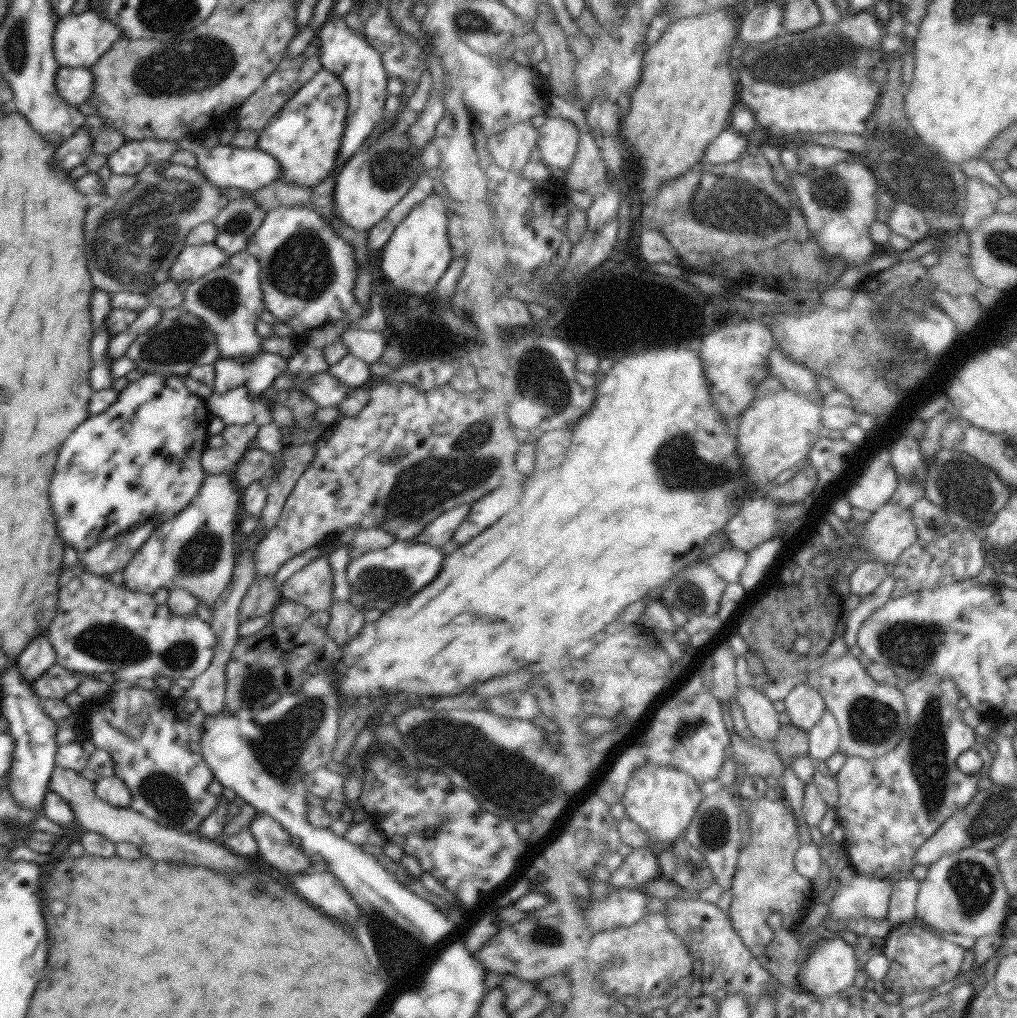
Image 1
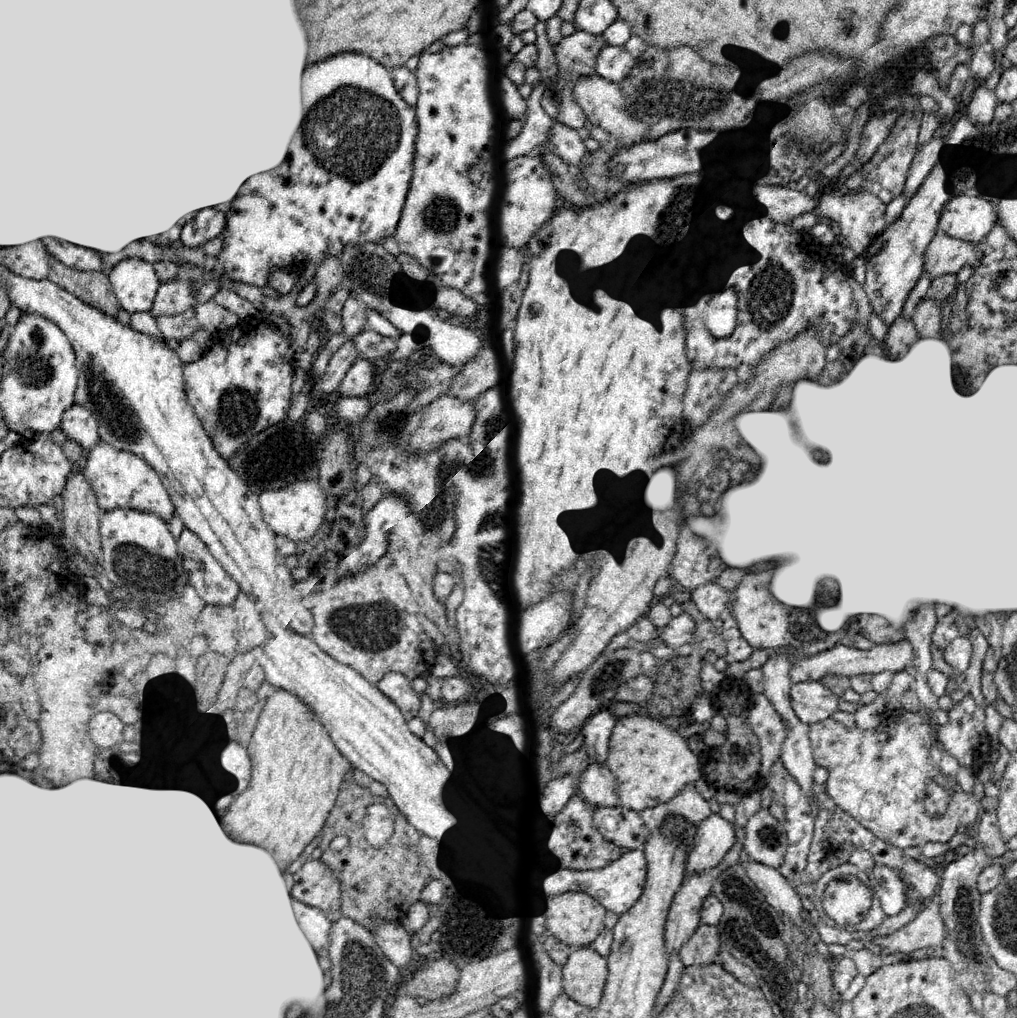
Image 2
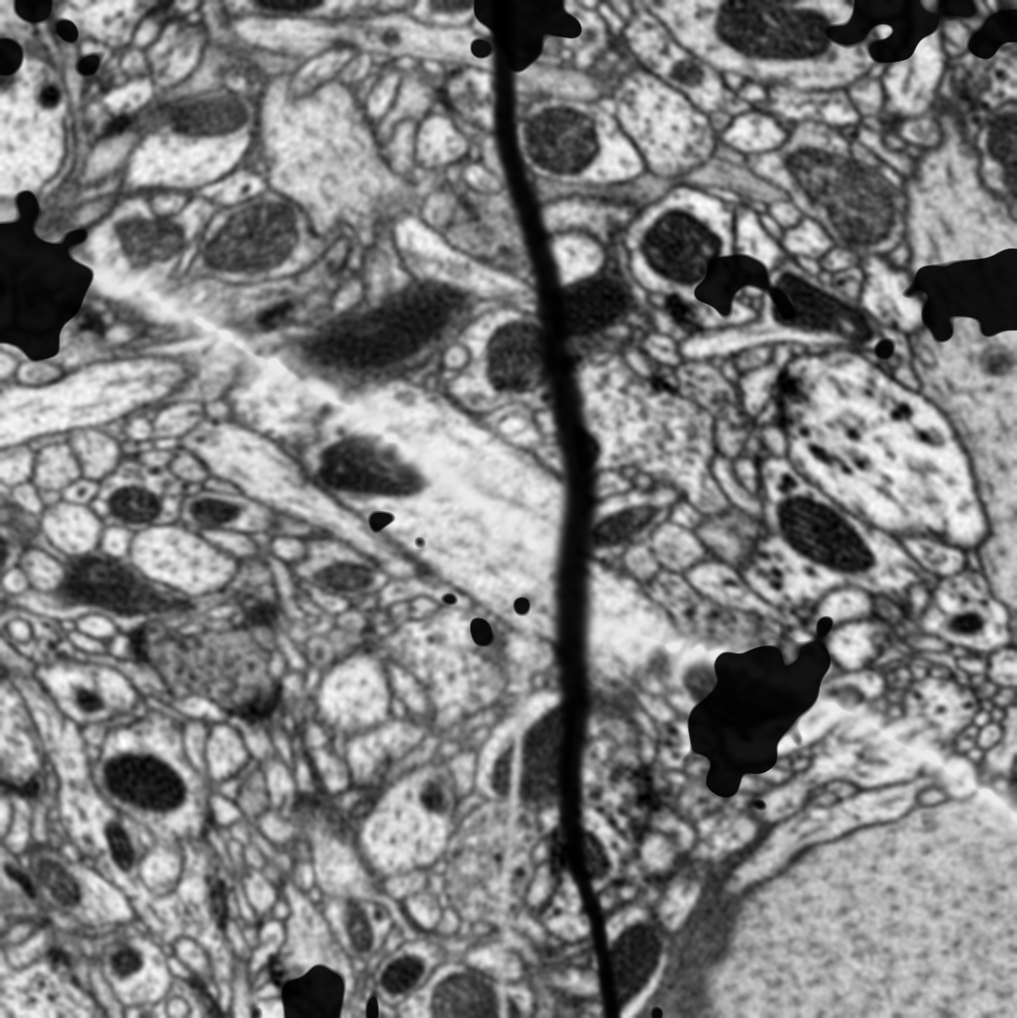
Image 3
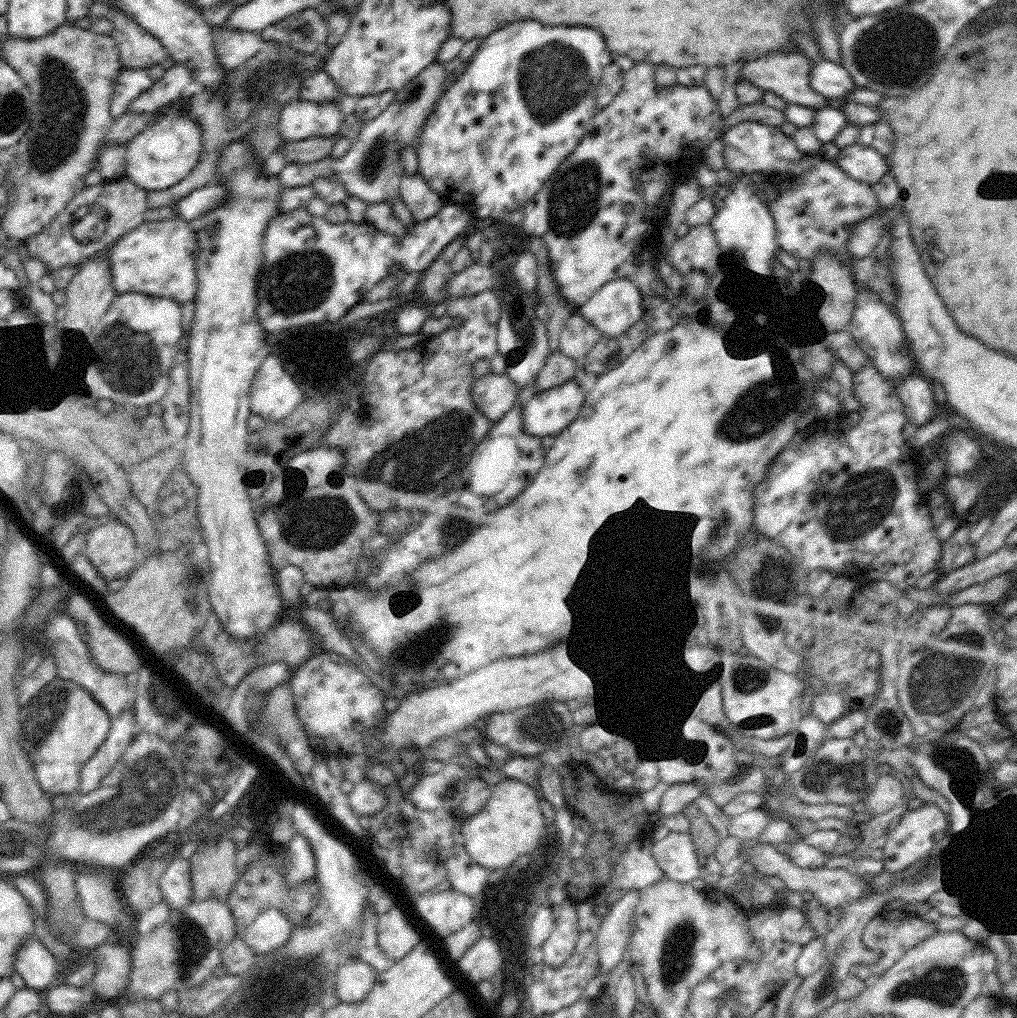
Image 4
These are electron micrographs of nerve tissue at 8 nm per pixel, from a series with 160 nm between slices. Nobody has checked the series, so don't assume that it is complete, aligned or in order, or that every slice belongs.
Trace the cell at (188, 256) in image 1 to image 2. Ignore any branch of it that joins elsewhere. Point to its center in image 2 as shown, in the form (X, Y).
(135, 281)

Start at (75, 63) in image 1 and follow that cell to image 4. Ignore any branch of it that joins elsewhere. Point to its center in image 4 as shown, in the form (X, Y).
(37, 8)

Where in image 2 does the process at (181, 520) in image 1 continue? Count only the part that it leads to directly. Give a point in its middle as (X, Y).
(475, 216)

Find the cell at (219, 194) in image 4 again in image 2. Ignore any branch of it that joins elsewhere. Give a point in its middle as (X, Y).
(80, 423)

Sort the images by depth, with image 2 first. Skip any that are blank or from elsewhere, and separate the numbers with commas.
2, 4, 3, 1

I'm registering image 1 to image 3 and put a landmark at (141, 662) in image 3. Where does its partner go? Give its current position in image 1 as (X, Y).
(844, 616)

